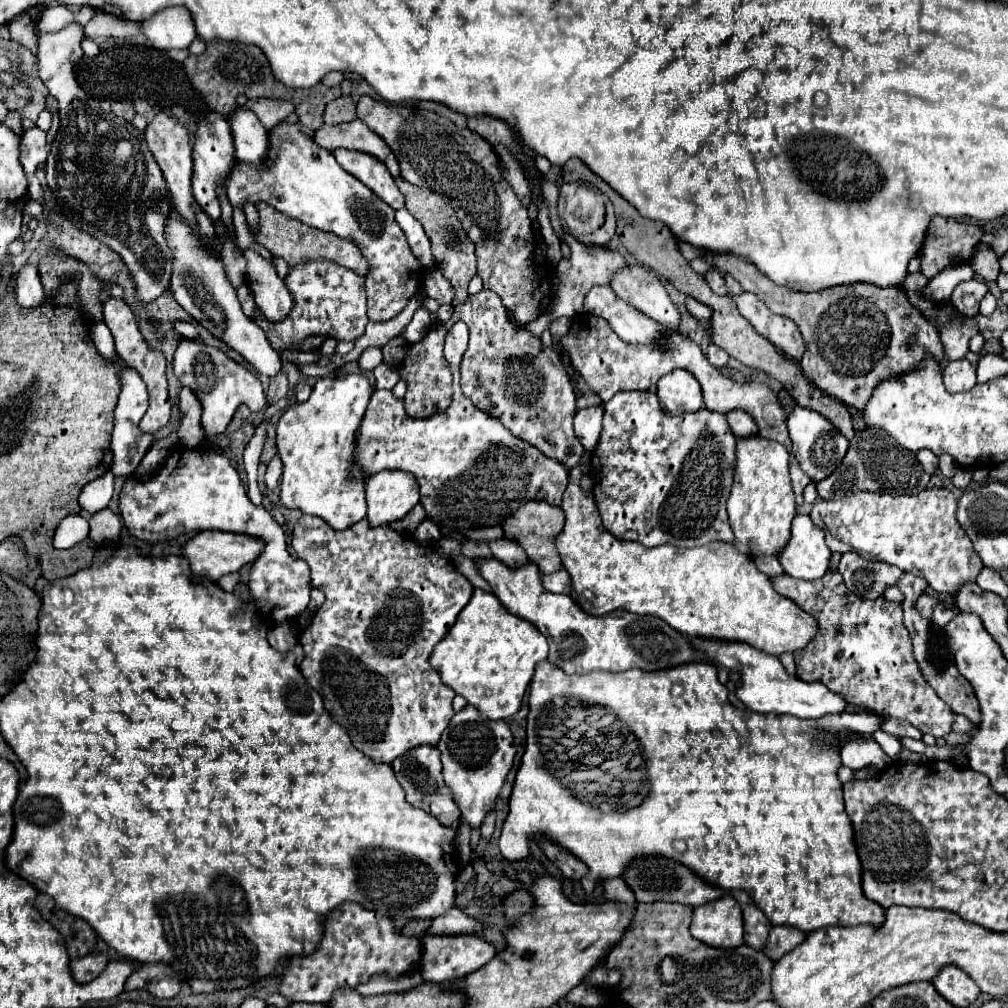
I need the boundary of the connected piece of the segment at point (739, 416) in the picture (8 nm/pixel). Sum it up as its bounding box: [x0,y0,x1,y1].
[726,410,758,438]

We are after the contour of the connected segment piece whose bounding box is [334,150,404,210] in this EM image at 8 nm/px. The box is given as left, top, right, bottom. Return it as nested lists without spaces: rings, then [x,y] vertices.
[[[334,150],[334,156],[346,172],[350,172],[360,182],[364,182],[374,194],[378,194],[394,210],[400,210],[404,206],[404,198],[392,174],[386,170],[386,166],[382,166],[378,158],[352,150]]]

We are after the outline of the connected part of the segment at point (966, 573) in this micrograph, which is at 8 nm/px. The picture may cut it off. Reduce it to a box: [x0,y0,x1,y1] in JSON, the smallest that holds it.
[810,488,984,594]

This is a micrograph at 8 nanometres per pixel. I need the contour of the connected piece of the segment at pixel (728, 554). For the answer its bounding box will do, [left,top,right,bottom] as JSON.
[556,470,816,654]

